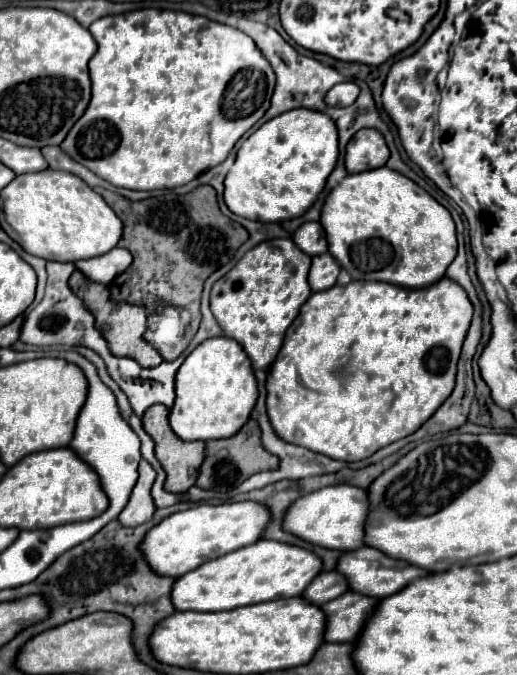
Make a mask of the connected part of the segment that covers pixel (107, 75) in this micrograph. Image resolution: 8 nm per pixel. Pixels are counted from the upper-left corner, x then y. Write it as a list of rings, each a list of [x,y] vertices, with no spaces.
[[[138,9],[138,11],[126,11],[120,15],[110,15],[110,17],[102,17],[96,19],[88,31],[92,33],[94,41],[98,43],[98,51],[96,55],[90,59],[90,81],[92,81],[92,99],[88,109],[84,111],[84,115],[74,123],[74,127],[70,129],[70,133],[66,135],[66,139],[60,143],[62,151],[66,151],[66,155],[70,155],[74,161],[82,163],[84,167],[88,167],[90,171],[94,171],[98,177],[106,179],[108,183],[116,185],[116,187],[124,187],[124,189],[136,189],[136,191],[150,191],[150,189],[174,189],[180,185],[190,183],[192,179],[196,179],[200,173],[208,171],[210,167],[216,167],[218,163],[222,163],[228,153],[232,151],[232,147],[236,145],[236,141],[266,113],[266,109],[270,107],[270,99],[274,93],[274,85],[276,85],[276,75],[270,67],[270,63],[264,59],[264,55],[260,53],[260,49],[256,47],[256,43],[244,35],[242,31],[212,21],[208,17],[200,17],[200,15],[192,15],[192,13],[184,13],[184,11],[166,11],[166,9]]]

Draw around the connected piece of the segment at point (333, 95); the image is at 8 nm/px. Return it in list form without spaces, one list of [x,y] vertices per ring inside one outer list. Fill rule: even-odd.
[[[338,83],[338,85],[334,85],[328,93],[326,93],[326,103],[330,105],[330,107],[346,107],[346,105],[352,105],[354,101],[356,101],[356,97],[358,97],[358,93],[360,93],[360,89],[354,85],[354,83]]]

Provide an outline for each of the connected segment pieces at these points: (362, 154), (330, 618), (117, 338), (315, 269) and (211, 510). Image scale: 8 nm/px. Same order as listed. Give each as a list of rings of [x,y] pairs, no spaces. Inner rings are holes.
[[[360,129],[358,133],[352,135],[348,145],[346,145],[348,173],[362,173],[362,171],[384,167],[390,157],[386,141],[376,129]],[[348,145],[350,145],[350,151],[348,151]]]
[[[346,591],[334,601],[324,603],[320,609],[326,615],[324,641],[326,643],[352,643],[362,631],[372,609],[378,605],[378,599]]]
[[[80,271],[72,273],[70,289],[82,299],[84,307],[94,315],[96,329],[106,339],[112,355],[116,355],[116,357],[130,357],[130,359],[138,361],[140,367],[146,367],[146,369],[156,367],[156,365],[162,363],[162,357],[142,339],[142,335],[146,331],[146,311],[142,307],[128,305],[128,303],[114,303],[110,299],[110,293],[108,293],[106,285],[98,285],[94,281],[88,281]]]
[[[330,253],[316,255],[316,257],[312,257],[308,283],[310,283],[314,293],[316,291],[326,291],[326,289],[334,287],[336,279],[338,279],[338,273],[340,273],[340,265],[336,263],[336,259]]]
[[[254,501],[242,503],[224,503],[224,505],[198,505],[186,511],[172,513],[162,519],[156,527],[146,533],[140,551],[144,553],[146,563],[158,571],[158,575],[180,577],[198,565],[218,559],[220,555],[232,553],[246,545],[252,545],[260,539],[270,513],[264,505]]]

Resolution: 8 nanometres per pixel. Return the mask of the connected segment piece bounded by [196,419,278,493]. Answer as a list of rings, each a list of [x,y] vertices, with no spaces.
[[[248,419],[246,425],[230,439],[222,441],[206,441],[206,453],[204,453],[204,463],[200,465],[200,475],[196,479],[196,485],[200,489],[212,489],[220,493],[228,493],[236,489],[246,477],[258,473],[258,471],[268,471],[278,467],[278,457],[272,453],[264,451],[260,445],[260,427],[254,419]]]

